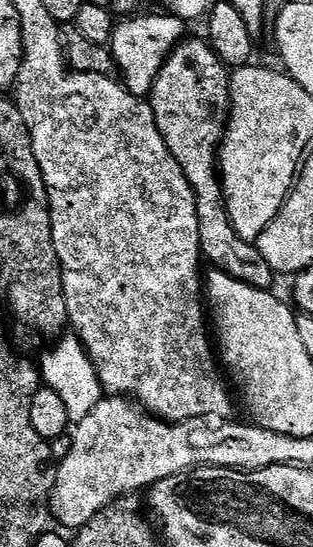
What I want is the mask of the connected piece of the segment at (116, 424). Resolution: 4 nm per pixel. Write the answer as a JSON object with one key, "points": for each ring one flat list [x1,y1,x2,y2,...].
{"points":[[123,396,100,399,98,406,94,406,94,410,75,425,71,433,72,445,64,461,56,468,56,485,52,488,50,501,51,519,55,523,57,520,61,529,79,530,105,508,121,498,136,494,132,492,143,493,162,478,190,472,193,468,238,468,245,472,256,472,275,464,288,464,288,456,296,456,296,448,288,452,288,436,257,428,251,422,228,423,232,422,220,422,217,428,211,428,208,422,169,422,144,411,139,404]]}

